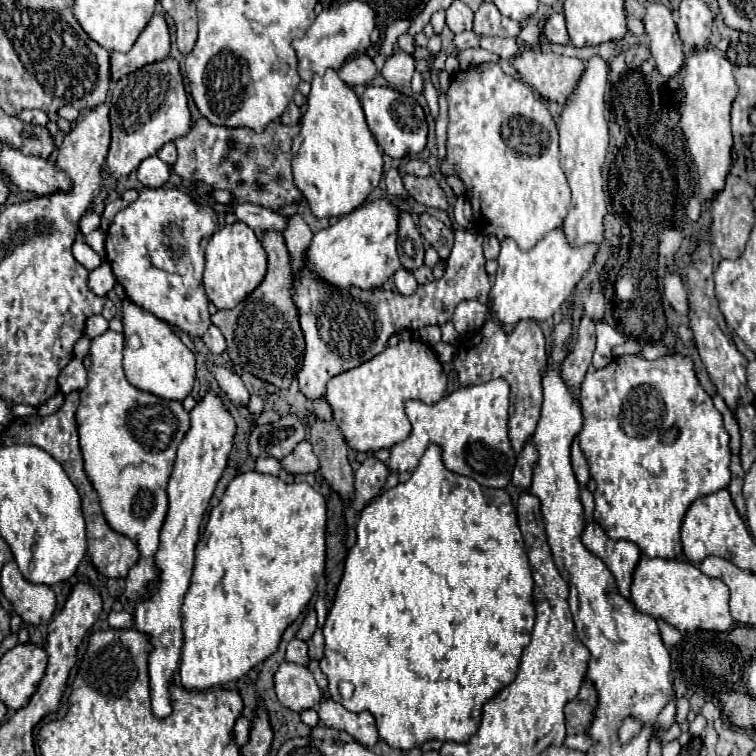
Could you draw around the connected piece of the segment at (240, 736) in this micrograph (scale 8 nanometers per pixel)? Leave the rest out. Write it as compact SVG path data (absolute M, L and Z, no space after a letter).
M238 717L236 727L234 727L234 741L236 741L236 745L238 745L238 747L244 747L244 745L248 743L250 729L252 729L250 719L246 719L246 717Z

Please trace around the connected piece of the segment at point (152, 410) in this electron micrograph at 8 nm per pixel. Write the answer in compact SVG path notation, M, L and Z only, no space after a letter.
M108 329L92 341L92 367L88 369L88 385L80 391L76 423L84 471L100 497L102 513L108 525L112 525L116 533L132 539L140 551L136 567L128 571L124 591L128 601L140 601L146 597L148 585L158 577L154 555L168 513L166 485L176 459L176 449L188 431L188 411L184 411L180 401L160 399L130 385L122 369L122 351L122 333Z

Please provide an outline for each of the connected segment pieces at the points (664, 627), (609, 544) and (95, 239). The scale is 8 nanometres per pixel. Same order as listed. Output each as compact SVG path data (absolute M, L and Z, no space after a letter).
M656 619L658 621L658 627L660 627L660 635L662 635L662 641L666 647L672 647L674 643L680 641L680 631L676 627L672 627L670 623L666 623L664 619Z
M596 521L586 525L582 533L582 543L590 553L600 557L604 565L610 569L618 593L622 597L630 597L632 573L640 559L638 545L632 545L632 541L612 541Z
M98 227L98 229L94 229L92 233L88 233L86 237L84 237L84 241L100 255L100 257L104 257L106 253L104 253L104 239L106 239L106 233Z

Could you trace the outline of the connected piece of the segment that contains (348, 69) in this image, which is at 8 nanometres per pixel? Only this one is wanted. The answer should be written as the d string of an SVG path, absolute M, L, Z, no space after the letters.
M358 55L358 57L350 59L348 63L344 63L338 69L338 73L348 85L354 87L354 85L368 85L376 77L378 69L368 55Z

